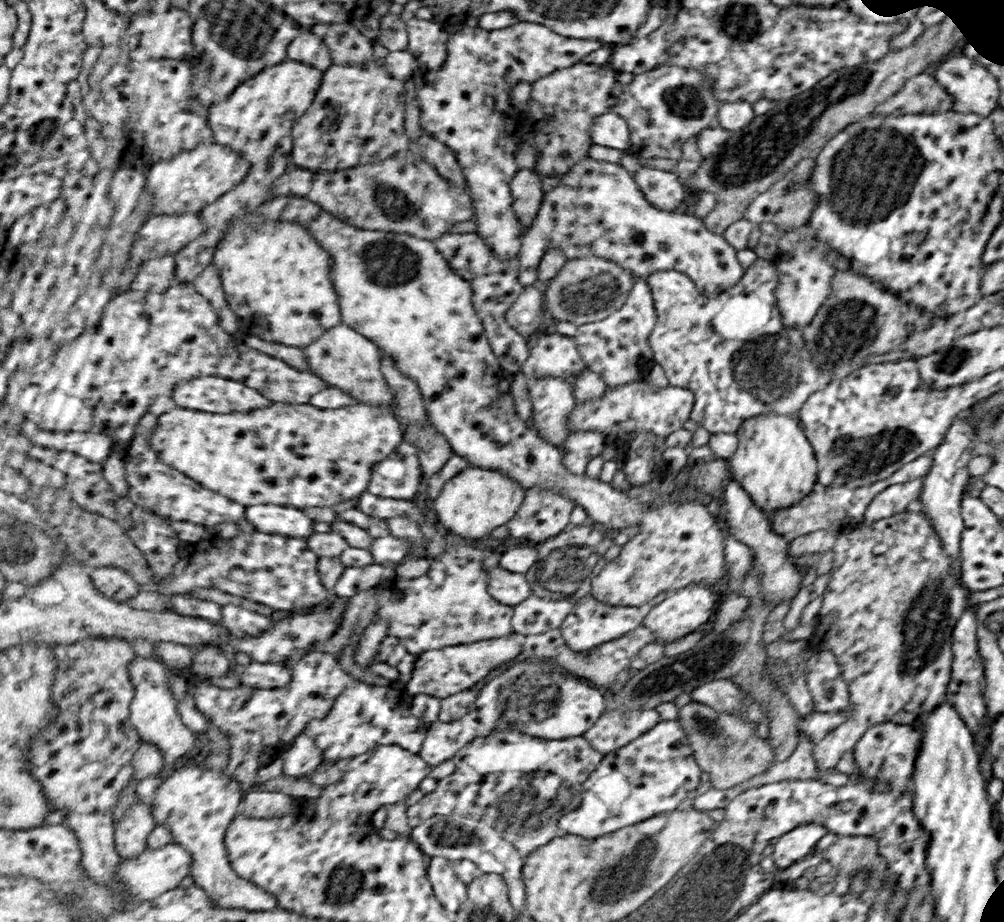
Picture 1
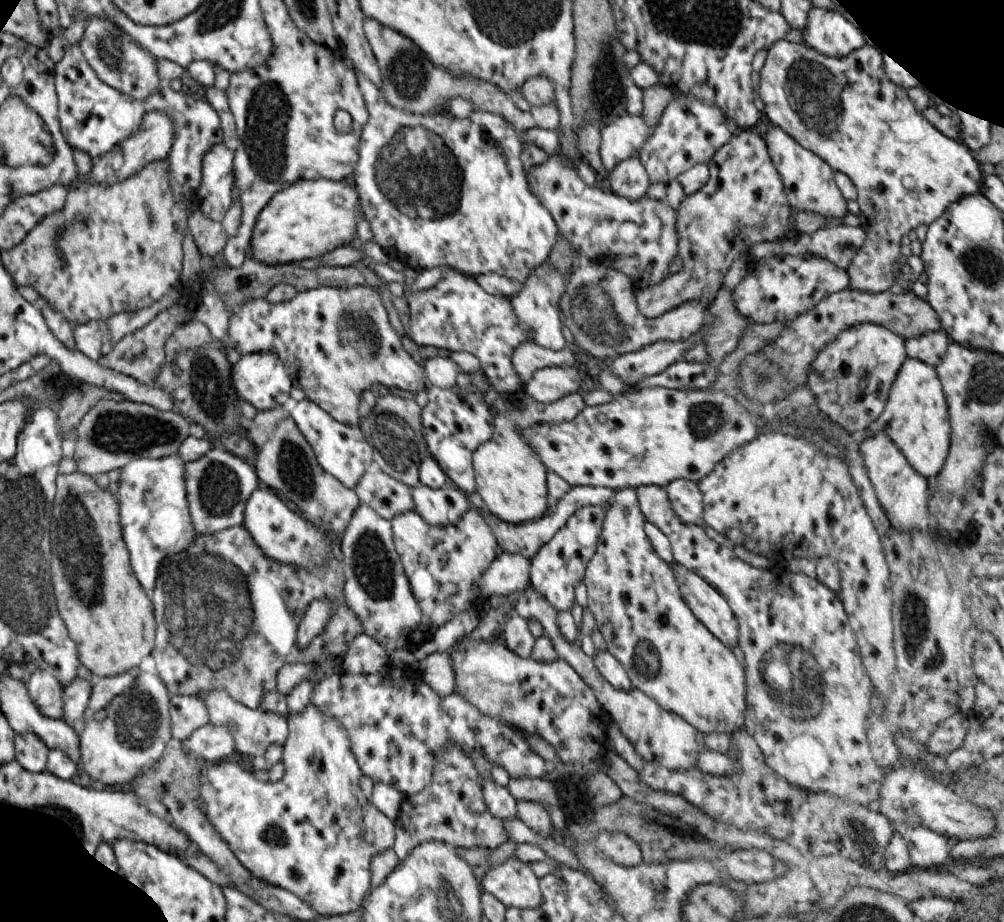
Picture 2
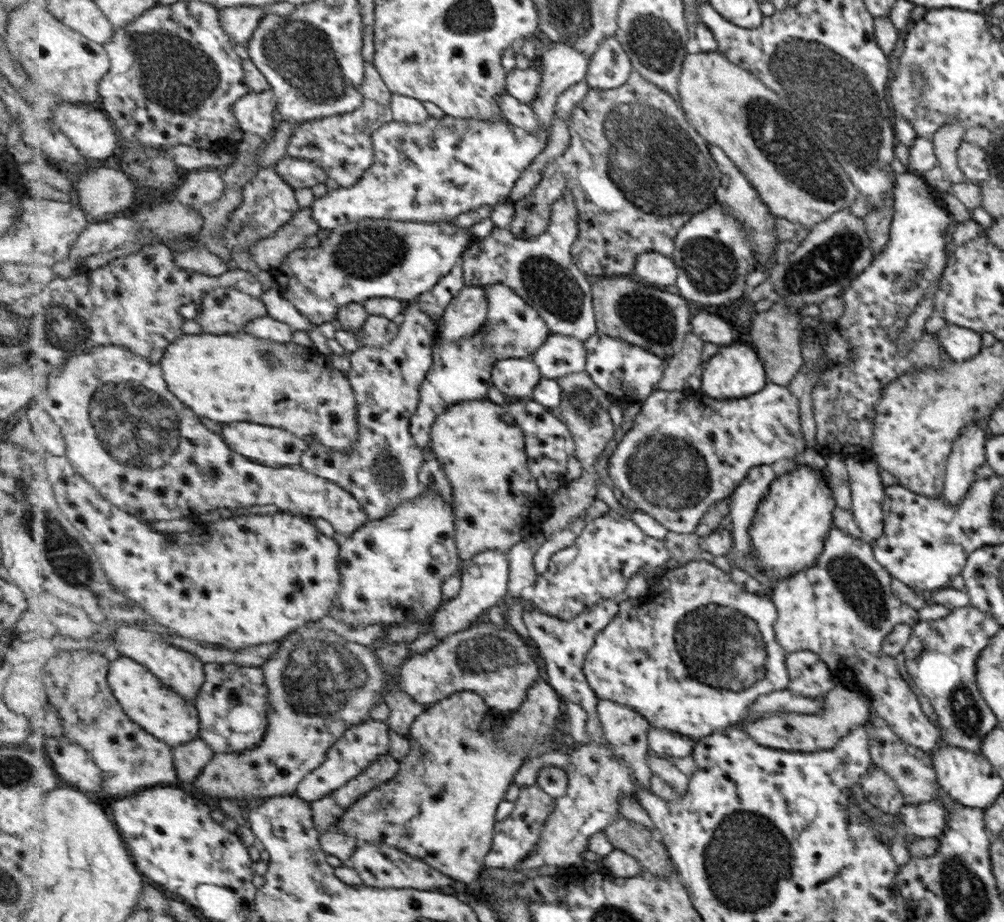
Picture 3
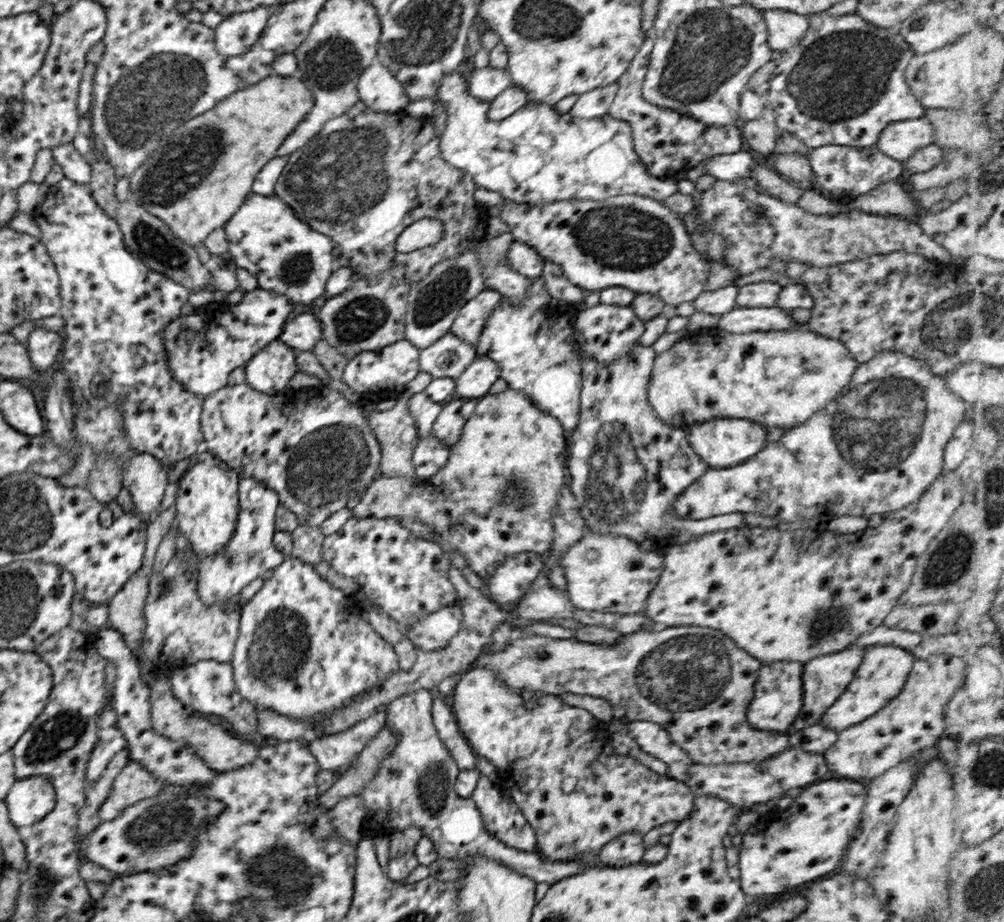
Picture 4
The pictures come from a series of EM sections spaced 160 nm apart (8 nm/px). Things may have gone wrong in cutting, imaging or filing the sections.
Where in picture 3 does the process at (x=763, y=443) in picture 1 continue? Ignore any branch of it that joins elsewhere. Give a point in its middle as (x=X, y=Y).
(x=789, y=531)

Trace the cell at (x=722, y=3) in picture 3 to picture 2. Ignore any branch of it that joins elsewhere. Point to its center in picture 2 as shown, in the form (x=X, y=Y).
(x=47, y=692)

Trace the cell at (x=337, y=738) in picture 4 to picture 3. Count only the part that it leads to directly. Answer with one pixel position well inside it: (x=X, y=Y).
(x=664, y=743)

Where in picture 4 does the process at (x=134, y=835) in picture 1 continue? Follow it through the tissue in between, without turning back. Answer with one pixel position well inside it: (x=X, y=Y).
(x=783, y=28)

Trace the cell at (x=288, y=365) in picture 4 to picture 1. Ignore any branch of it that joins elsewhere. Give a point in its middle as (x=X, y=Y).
(x=677, y=616)

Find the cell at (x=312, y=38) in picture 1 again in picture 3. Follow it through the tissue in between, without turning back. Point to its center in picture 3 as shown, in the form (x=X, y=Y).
(x=192, y=758)

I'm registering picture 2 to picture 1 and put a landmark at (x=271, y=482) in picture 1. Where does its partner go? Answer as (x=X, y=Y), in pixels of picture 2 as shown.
(x=631, y=641)

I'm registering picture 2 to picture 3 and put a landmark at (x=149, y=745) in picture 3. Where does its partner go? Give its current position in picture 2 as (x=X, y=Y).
(x=949, y=387)

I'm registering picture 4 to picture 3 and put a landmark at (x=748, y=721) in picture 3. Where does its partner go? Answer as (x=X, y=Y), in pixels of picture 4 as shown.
(x=267, y=731)

